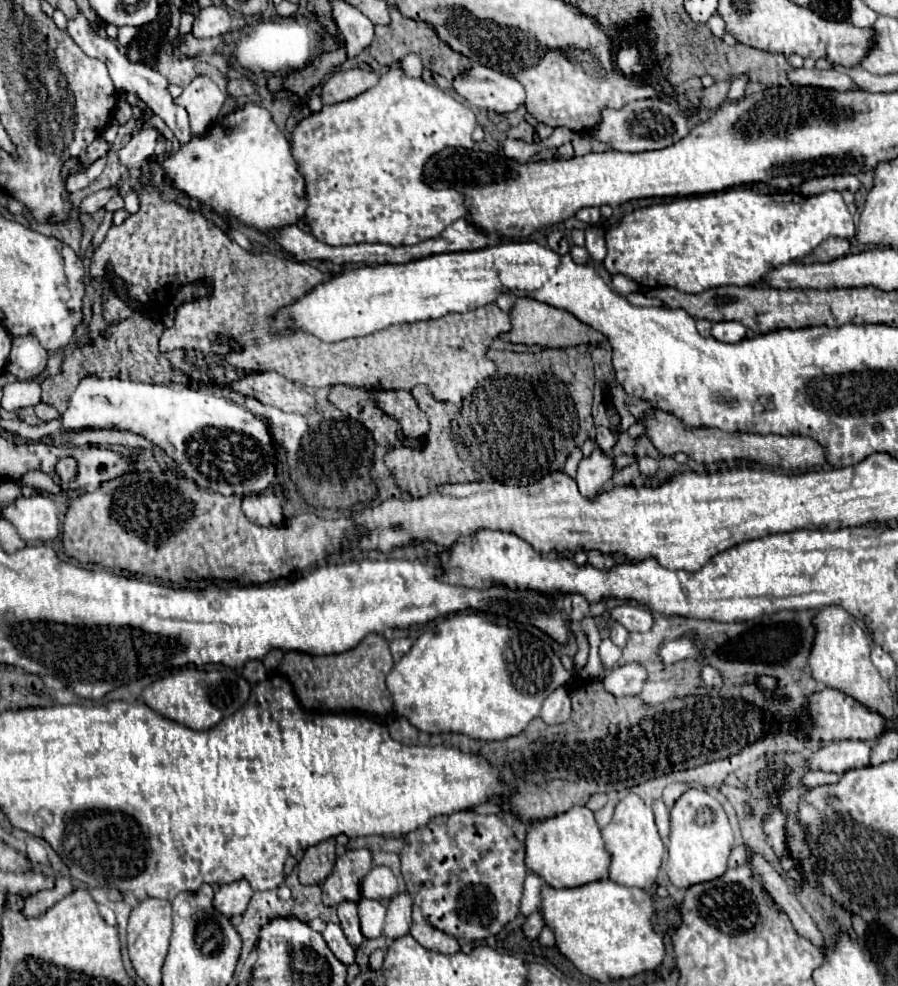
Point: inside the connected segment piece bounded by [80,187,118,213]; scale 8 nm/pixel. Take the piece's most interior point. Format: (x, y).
(97, 200)

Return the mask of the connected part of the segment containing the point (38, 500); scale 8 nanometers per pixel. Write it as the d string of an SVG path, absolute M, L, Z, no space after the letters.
M48 495L18 497L18 501L14 501L14 505L8 505L6 509L2 509L2 517L8 519L16 527L18 535L24 541L52 541L60 533L58 531L58 509Z

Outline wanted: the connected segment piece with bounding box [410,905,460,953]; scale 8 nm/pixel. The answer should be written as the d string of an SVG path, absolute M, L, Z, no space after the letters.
M414 905L414 909L412 909L412 919L414 919L414 923L412 923L412 927L410 927L410 935L412 935L422 947L434 949L434 951L438 951L438 953L458 953L458 951L460 951L458 941L456 941L452 935L448 935L448 933L444 933L444 931L440 931L440 929L434 929L432 925L428 925L428 923L424 921L424 915L422 915L420 907L416 907L416 905Z

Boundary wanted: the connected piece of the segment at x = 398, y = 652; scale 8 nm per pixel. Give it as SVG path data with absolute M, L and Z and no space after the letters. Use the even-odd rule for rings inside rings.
M408 637L400 638L390 643L390 650L394 661L399 661L412 647L412 640ZM394 649L394 656L393 656Z

